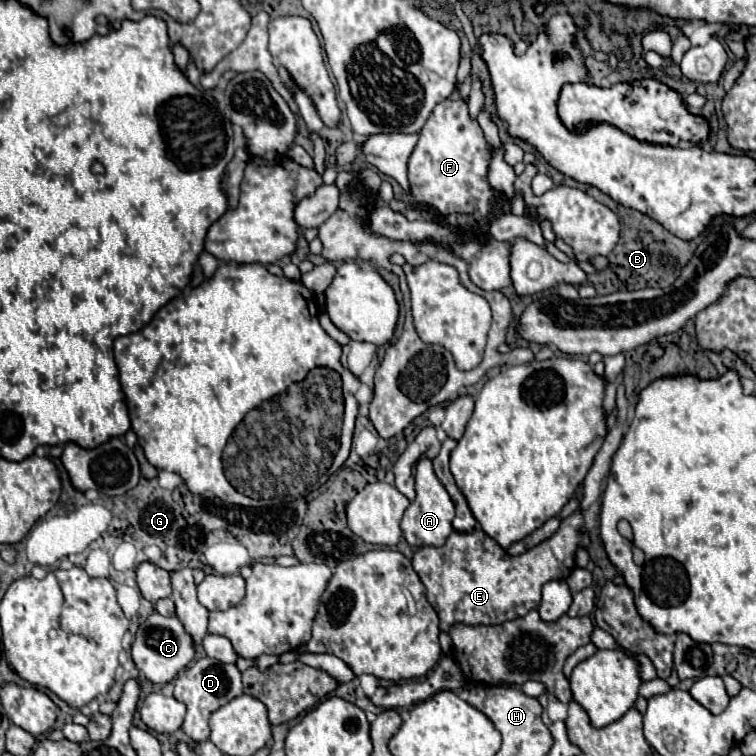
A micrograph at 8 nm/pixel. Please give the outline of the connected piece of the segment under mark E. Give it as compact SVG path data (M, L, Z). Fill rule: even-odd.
M576 511L574 515L562 519L560 529L544 539L540 545L528 549L522 555L508 555L492 537L488 537L480 525L472 533L452 533L448 541L440 547L420 547L412 557L412 567L418 573L422 585L426 587L428 603L436 609L440 617L440 629L448 631L454 623L464 625L500 625L504 621L512 621L518 617L524 617L528 611L536 609L540 605L540 591L542 585L554 579L566 579L574 565L574 553L578 547L588 547L590 539L584 529L582 515Z

